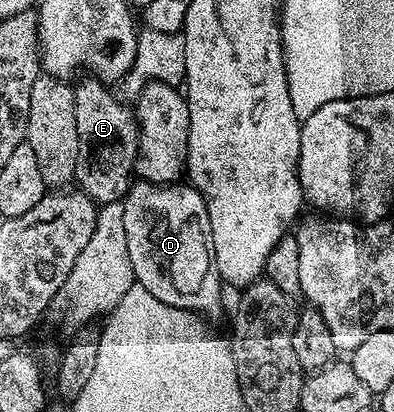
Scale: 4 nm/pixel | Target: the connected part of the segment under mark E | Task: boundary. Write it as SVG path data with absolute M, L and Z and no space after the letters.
M85 76L81 83L73 86L75 96L75 120L79 128L79 164L75 164L75 182L91 201L104 204L124 199L135 178L135 167L139 157L141 132L134 111L129 110L112 94L110 87L100 78Z

